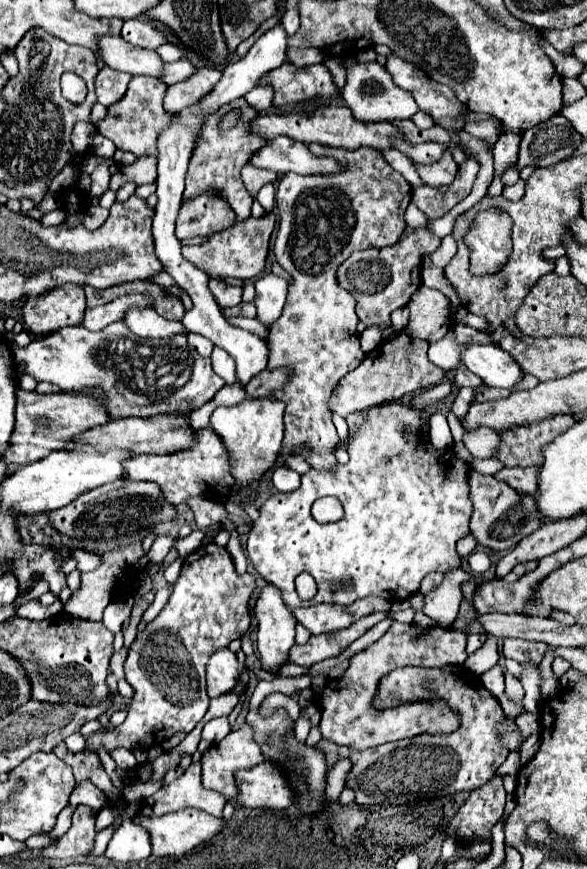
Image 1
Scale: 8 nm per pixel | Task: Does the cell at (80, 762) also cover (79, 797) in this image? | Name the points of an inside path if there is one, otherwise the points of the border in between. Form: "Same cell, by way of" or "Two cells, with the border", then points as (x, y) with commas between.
Two cells, with the border (76, 784), (79, 784), (86, 779), (91, 779), (94, 781), (95, 786), (104, 792)

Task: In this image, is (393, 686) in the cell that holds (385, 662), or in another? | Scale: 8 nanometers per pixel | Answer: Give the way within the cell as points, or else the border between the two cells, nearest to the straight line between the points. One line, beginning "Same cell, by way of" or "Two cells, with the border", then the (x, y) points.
Two cells, with the border (396, 704), (393, 708), (377, 710), (372, 703), (380, 679), (384, 675), (388, 675), (390, 671), (409, 666), (442, 668), (457, 664), (463, 665)

